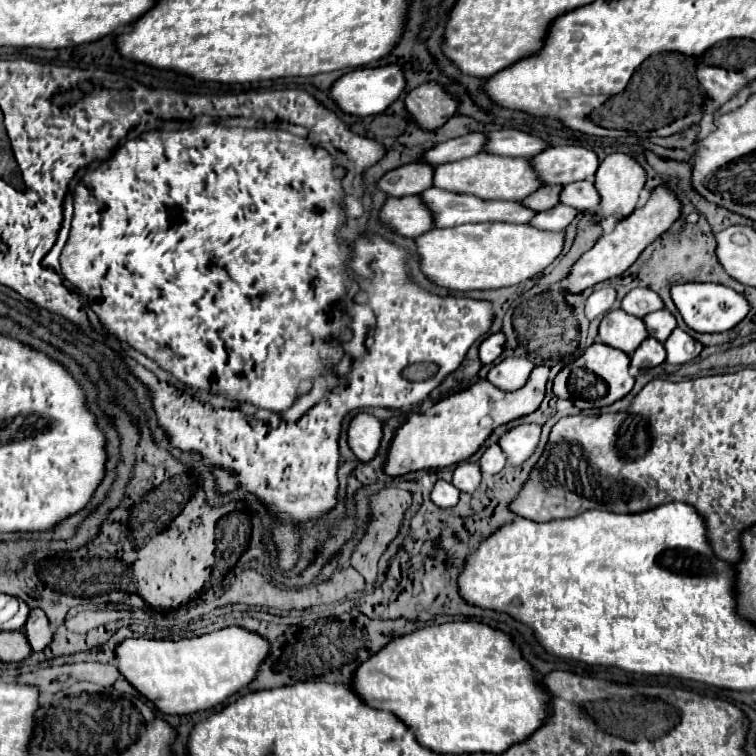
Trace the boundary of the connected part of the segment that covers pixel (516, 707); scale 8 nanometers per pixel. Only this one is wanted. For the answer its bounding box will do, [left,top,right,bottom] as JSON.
[351,621,549,755]

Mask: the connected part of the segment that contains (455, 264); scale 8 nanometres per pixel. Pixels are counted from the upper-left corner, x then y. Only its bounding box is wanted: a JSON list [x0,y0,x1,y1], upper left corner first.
[415,223,563,291]

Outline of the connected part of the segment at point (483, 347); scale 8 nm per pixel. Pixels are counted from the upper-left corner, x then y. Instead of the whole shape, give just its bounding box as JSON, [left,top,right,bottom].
[479,333,505,363]

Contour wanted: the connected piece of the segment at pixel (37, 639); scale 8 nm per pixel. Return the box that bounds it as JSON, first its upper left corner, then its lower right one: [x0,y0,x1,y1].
[23,609,53,651]

